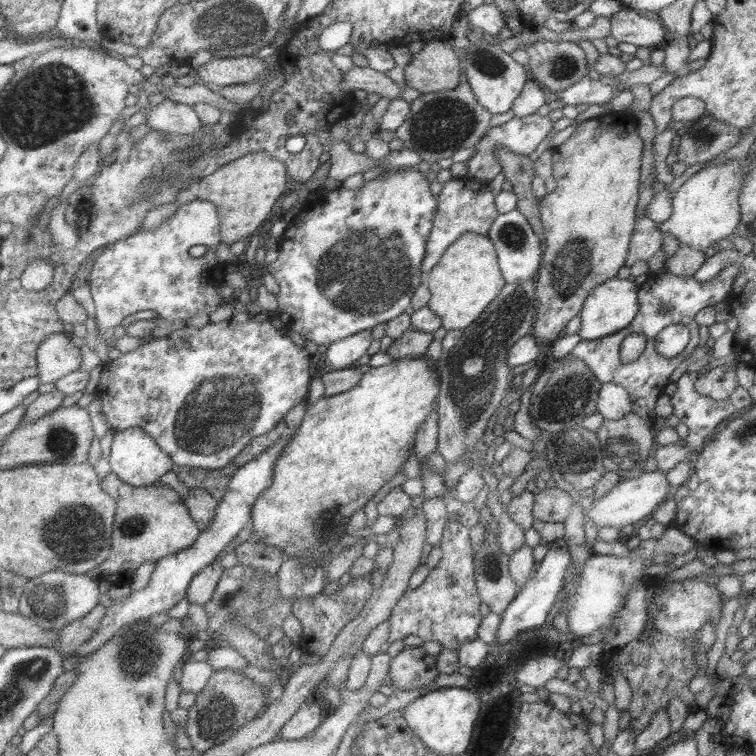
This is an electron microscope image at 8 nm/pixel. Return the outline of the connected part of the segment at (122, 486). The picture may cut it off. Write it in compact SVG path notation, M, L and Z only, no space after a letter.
M112 470L102 479L102 486L105 492L116 498L118 504L112 552L108 561L98 567L108 583L129 584L141 564L153 561L156 565L169 554L176 554L181 550L189 549L201 536L201 527L192 517L192 512L189 510L189 506L185 504L184 498L177 490L173 490L168 485L153 484L146 487L136 487L121 480L119 475Z

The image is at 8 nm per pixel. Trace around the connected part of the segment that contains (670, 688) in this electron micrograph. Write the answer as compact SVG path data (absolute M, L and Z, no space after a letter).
M694 579L683 580L673 586L670 582L667 589L660 588L656 598L648 605L648 618L653 619L653 632L645 640L639 637L633 642L611 651L613 670L620 670L629 682L632 695L628 703L630 716L629 727L633 736L637 736L645 724L653 718L659 709L666 710L674 697L691 710L697 709L694 695L689 691L691 678L698 676L699 667L695 663L695 637L704 626L715 628L721 618L723 601L715 586L705 581Z

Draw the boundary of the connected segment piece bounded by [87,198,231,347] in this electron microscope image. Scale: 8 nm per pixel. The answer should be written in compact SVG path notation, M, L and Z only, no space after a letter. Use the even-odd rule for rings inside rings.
M195 199L194 201L188 202L187 204L183 204L177 210L177 213L168 221L165 222L161 227L157 227L157 229L147 230L141 228L135 235L132 237L126 238L125 240L115 241L113 244L104 248L104 251L96 258L92 269L91 275L88 278L87 284L89 286L89 296L92 296L94 304L95 304L95 318L97 322L97 329L98 329L98 337L105 341L107 346L115 347L116 341L116 332L117 327L123 323L123 321L127 318L127 316L131 316L131 314L135 314L139 311L146 311L146 310L154 310L157 311L159 318L164 318L166 320L189 320L189 318L193 318L201 313L204 314L211 314L211 312L215 312L219 306L223 303L230 302L231 299L222 298L217 292L217 288L224 284L225 272L222 270L223 267L228 266L227 264L221 264L221 258L217 258L217 245L221 245L223 242L222 233L222 223L219 220L219 210L218 207L209 200L205 199ZM197 245L205 245L209 247L209 252L205 254L203 257L193 257L191 255L191 250L193 246Z

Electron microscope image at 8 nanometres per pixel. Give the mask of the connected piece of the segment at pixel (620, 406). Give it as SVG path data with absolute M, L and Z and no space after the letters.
M615 382L600 383L596 412L604 419L617 420L631 411L631 400L623 386Z

